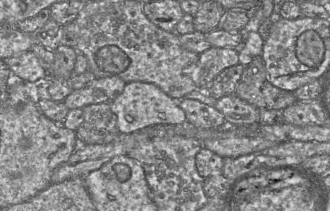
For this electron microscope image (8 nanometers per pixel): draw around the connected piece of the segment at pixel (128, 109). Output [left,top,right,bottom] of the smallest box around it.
[109,81,187,135]

